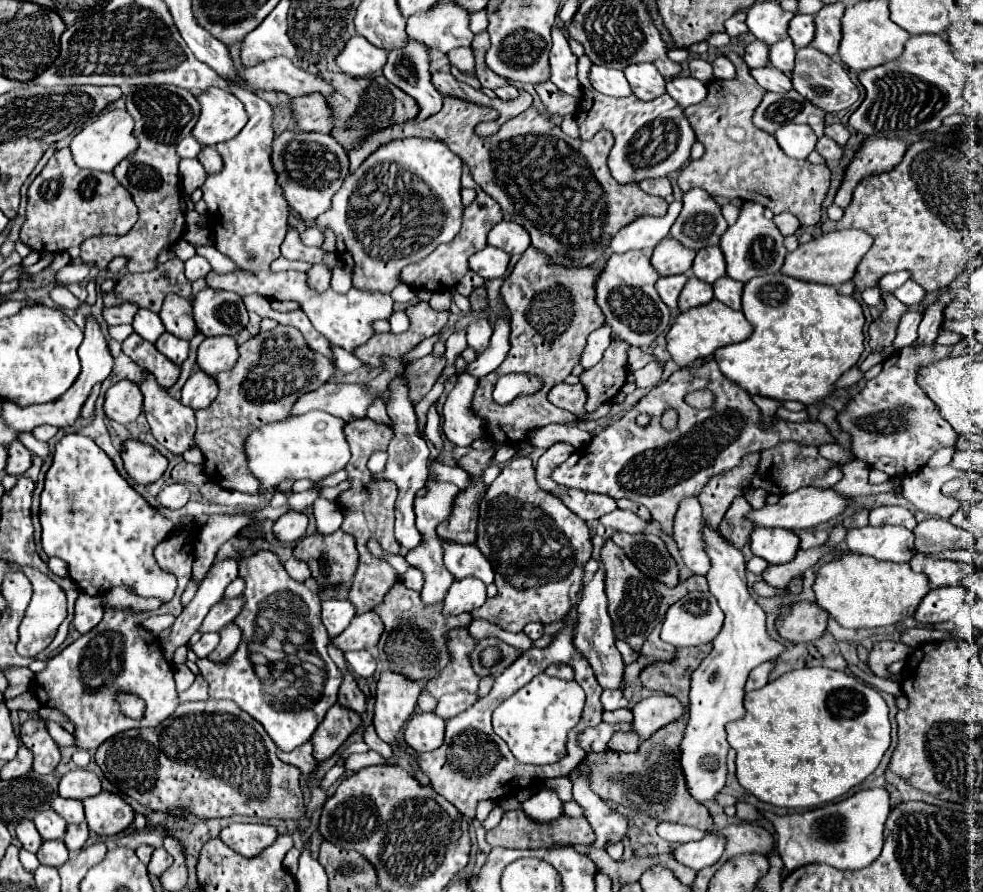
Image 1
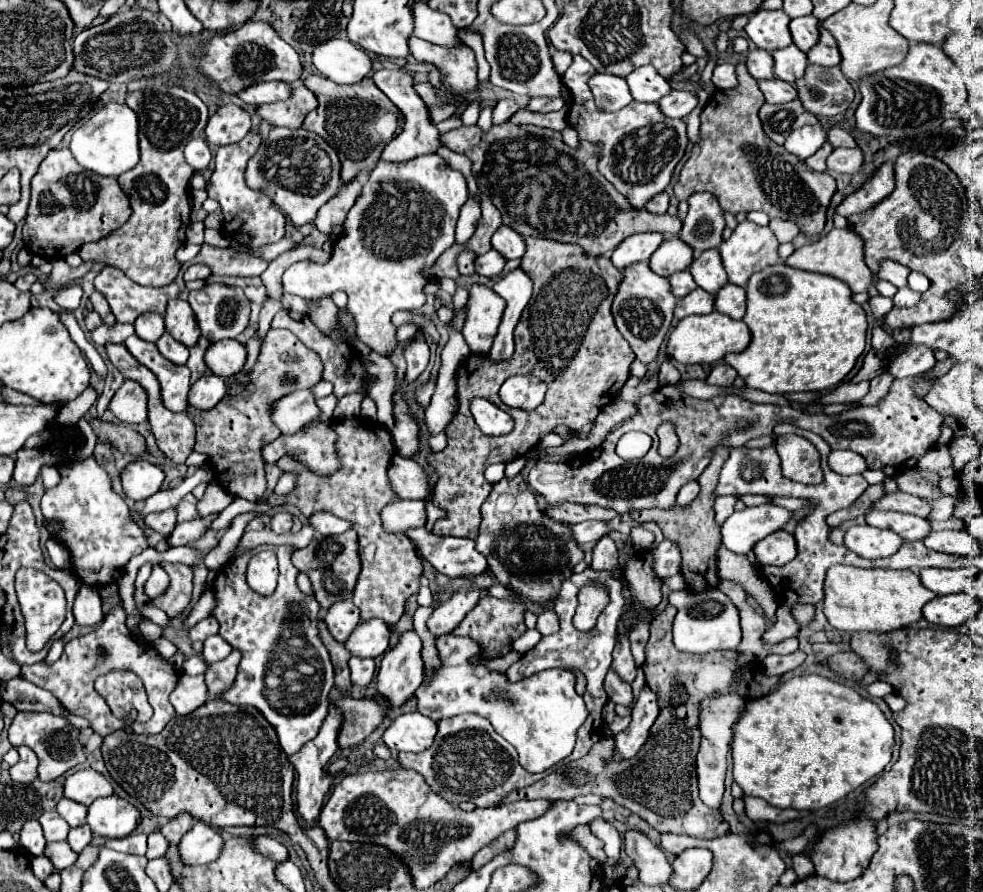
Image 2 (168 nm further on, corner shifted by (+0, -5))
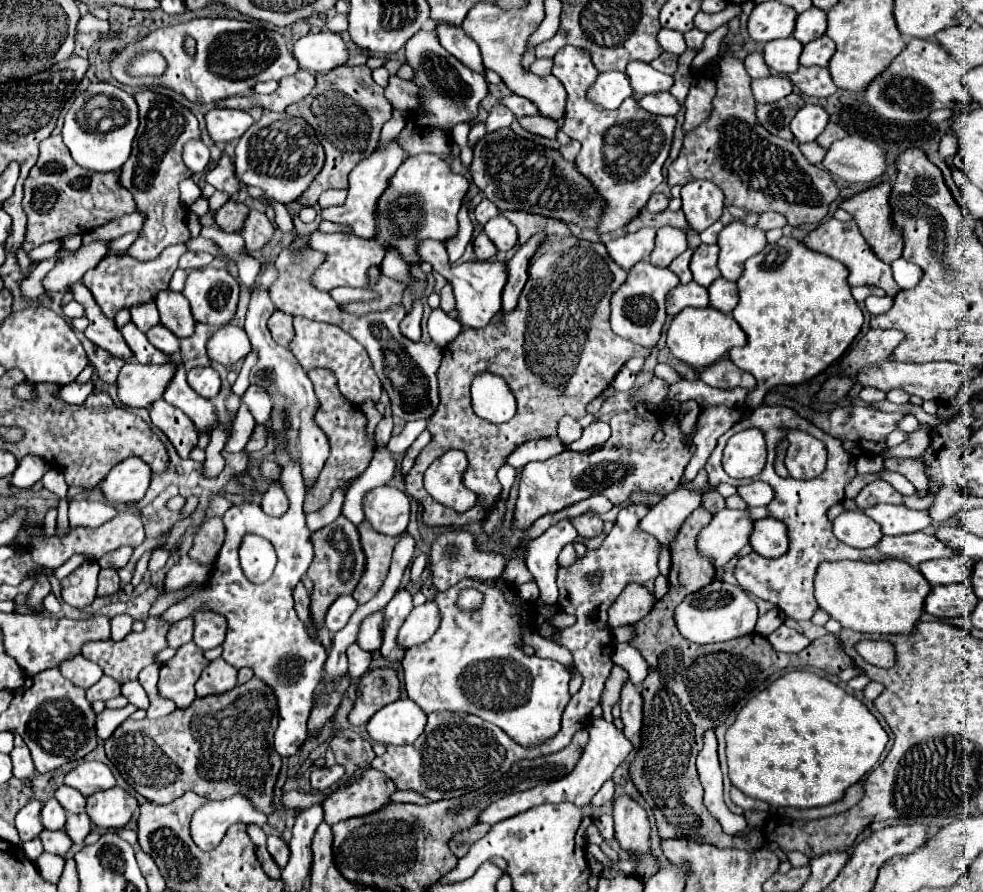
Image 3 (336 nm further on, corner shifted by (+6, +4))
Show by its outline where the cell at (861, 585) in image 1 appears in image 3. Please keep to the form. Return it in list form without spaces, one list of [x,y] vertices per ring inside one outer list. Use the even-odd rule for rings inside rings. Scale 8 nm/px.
[[[880,560],[880,562],[822,562],[814,578],[816,602],[830,618],[838,620],[844,628],[868,634],[904,634],[912,632],[918,622],[924,598],[930,586],[924,576],[902,560]]]

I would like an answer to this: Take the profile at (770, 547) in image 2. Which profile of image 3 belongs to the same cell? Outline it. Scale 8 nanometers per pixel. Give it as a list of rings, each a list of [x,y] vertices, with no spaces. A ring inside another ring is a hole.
[[[762,518],[754,522],[750,546],[764,558],[778,558],[788,550],[786,524],[776,518]]]

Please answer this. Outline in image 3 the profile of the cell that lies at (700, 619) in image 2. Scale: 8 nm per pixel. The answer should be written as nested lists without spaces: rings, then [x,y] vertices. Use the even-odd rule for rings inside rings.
[[[714,580],[698,592],[688,594],[674,610],[674,620],[680,634],[694,644],[714,644],[726,642],[732,638],[740,638],[754,632],[758,618],[758,608],[750,600],[750,596],[740,588],[726,582]]]

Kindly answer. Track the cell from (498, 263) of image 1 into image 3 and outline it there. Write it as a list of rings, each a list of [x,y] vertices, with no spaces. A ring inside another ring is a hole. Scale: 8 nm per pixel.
[[[480,232],[480,234],[474,238],[472,246],[474,246],[474,254],[476,254],[478,260],[490,260],[490,258],[494,258],[496,252],[498,252],[496,246],[490,242],[490,238],[488,238],[484,232]]]

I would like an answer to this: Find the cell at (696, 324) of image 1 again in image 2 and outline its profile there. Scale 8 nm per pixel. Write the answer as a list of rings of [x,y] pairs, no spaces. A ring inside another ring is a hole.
[[[712,311],[708,315],[690,315],[684,317],[672,331],[668,339],[668,357],[672,357],[678,363],[684,365],[712,365],[724,359],[728,353],[740,353],[750,343],[750,329],[744,321],[730,319],[718,311]]]

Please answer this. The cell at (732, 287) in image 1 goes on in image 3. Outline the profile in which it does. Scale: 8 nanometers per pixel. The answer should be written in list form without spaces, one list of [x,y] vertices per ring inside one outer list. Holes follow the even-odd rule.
[[[716,278],[710,288],[710,306],[714,306],[716,310],[722,310],[722,312],[732,312],[734,306],[738,304],[738,290],[736,290],[736,284],[726,280],[726,278]]]

